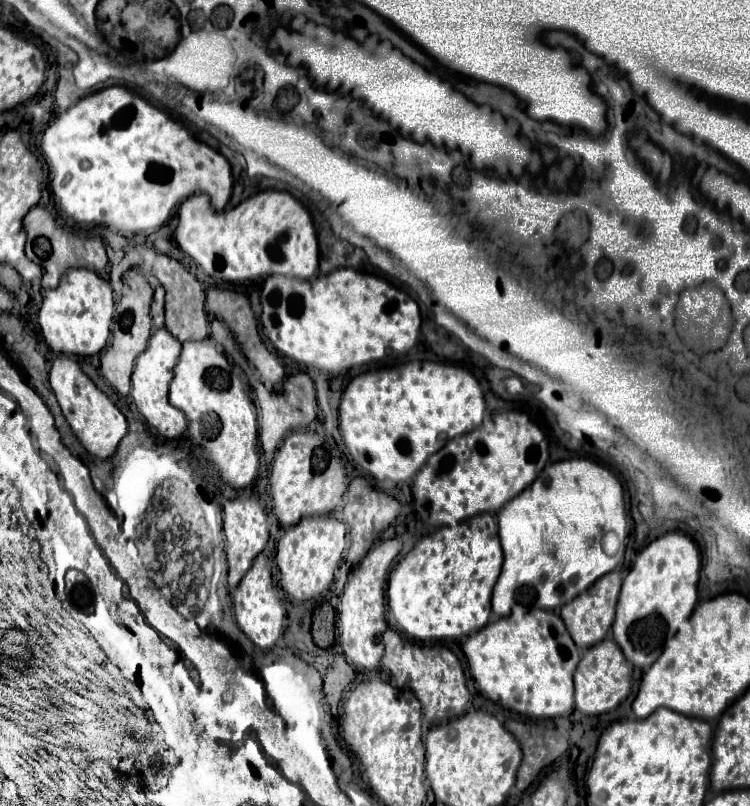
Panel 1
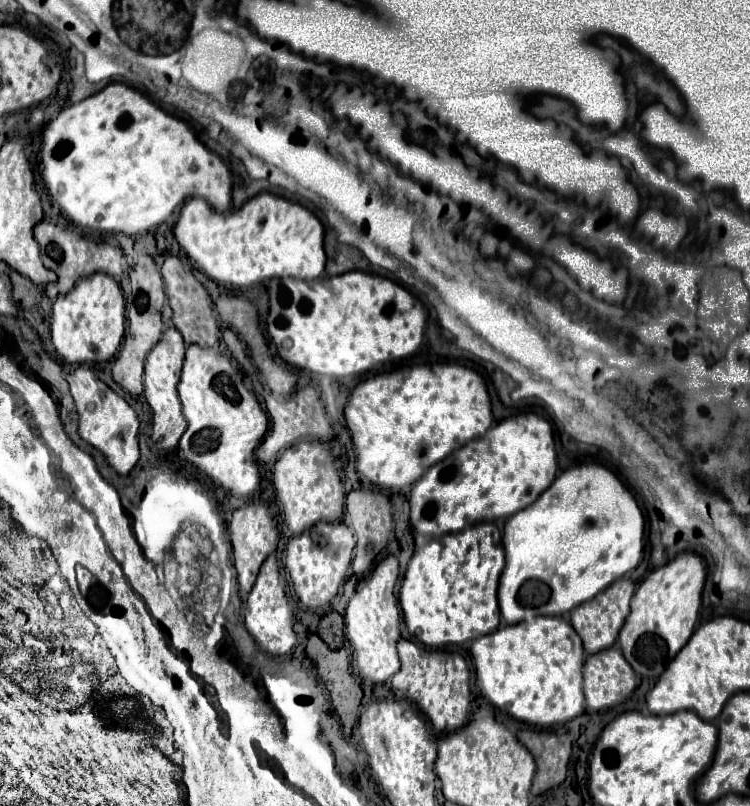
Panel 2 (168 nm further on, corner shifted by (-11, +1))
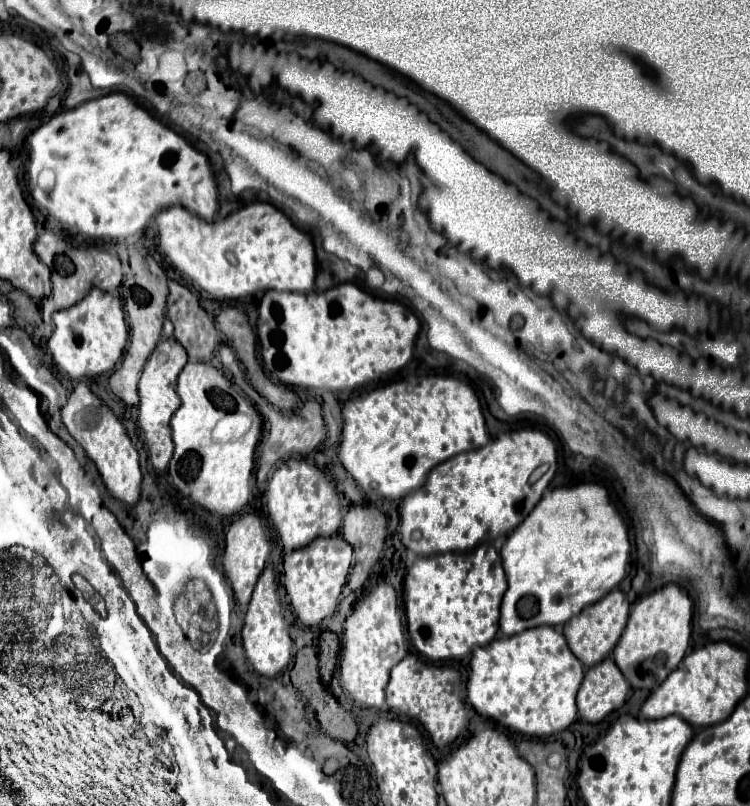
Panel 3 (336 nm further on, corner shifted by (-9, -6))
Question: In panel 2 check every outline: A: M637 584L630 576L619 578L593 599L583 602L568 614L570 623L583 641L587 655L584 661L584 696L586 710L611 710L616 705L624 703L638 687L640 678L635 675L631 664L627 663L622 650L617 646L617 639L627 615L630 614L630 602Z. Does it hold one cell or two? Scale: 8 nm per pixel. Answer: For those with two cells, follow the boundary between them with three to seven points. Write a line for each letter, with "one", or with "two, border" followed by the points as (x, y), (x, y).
A: two, border (616, 645), (600, 649), (587, 656)

